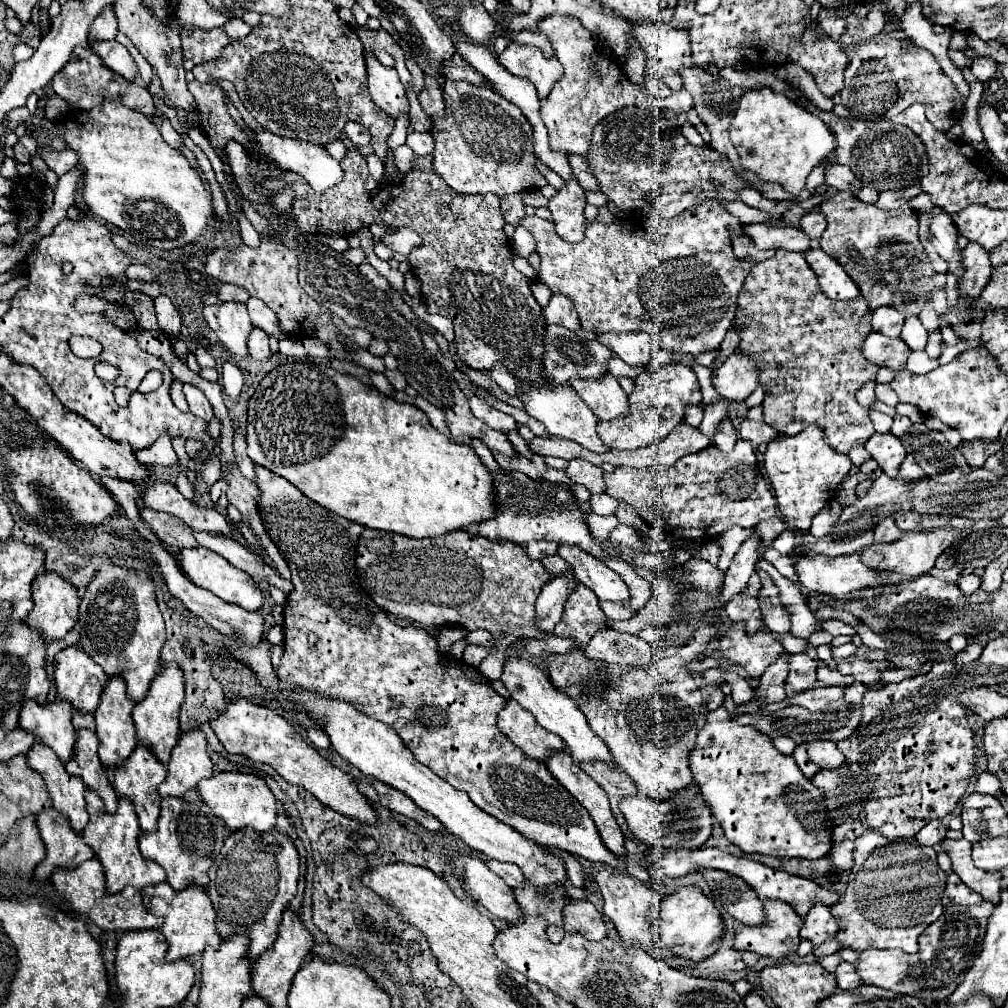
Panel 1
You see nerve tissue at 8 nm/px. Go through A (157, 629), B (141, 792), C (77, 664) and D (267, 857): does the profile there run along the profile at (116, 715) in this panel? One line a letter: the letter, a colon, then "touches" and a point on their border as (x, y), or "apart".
A: touches (125, 686)
B: touches (124, 760)
C: touches (100, 694)
D: apart

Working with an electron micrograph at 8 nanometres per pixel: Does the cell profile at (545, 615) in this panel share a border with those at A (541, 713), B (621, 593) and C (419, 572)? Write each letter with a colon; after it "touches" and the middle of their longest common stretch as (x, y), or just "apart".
A: apart
B: touches (574, 573)
C: touches (535, 609)

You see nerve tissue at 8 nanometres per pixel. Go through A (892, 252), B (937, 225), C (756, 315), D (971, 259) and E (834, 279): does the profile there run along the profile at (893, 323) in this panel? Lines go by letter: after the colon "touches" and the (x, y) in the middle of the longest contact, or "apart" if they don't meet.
A: touches (891, 305)
B: apart
C: touches (871, 321)
D: apart
E: apart

